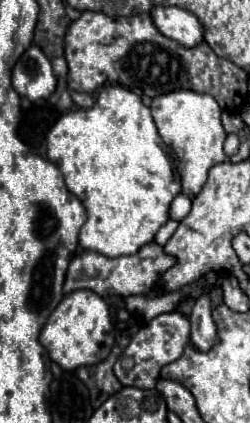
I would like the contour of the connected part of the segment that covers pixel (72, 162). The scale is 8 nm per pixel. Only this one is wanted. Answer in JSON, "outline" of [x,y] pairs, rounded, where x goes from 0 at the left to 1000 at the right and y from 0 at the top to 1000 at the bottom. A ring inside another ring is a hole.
{"outline":[[[420,201],[388,243],[364,258],[300,258],[244,272],[188,314],[188,371],[228,385],[260,418],[260,437],[348,494],[348,527],[324,537],[316,574],[348,593],[388,593],[428,608],[532,603],[572,579],[604,574],[644,532],[676,518],[676,485],[716,461],[716,418],[692,414],[692,390],[644,348],[620,286],[596,253],[564,243],[564,229],[484,201]]]}

